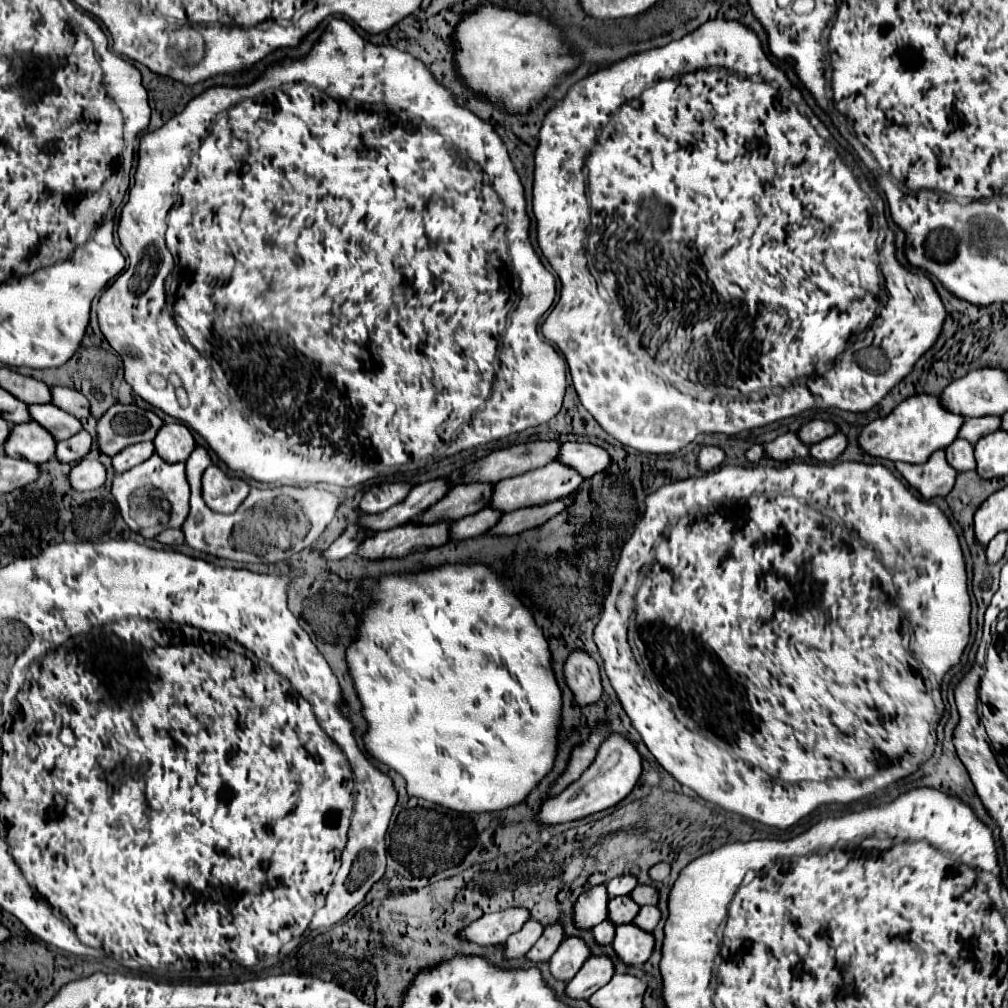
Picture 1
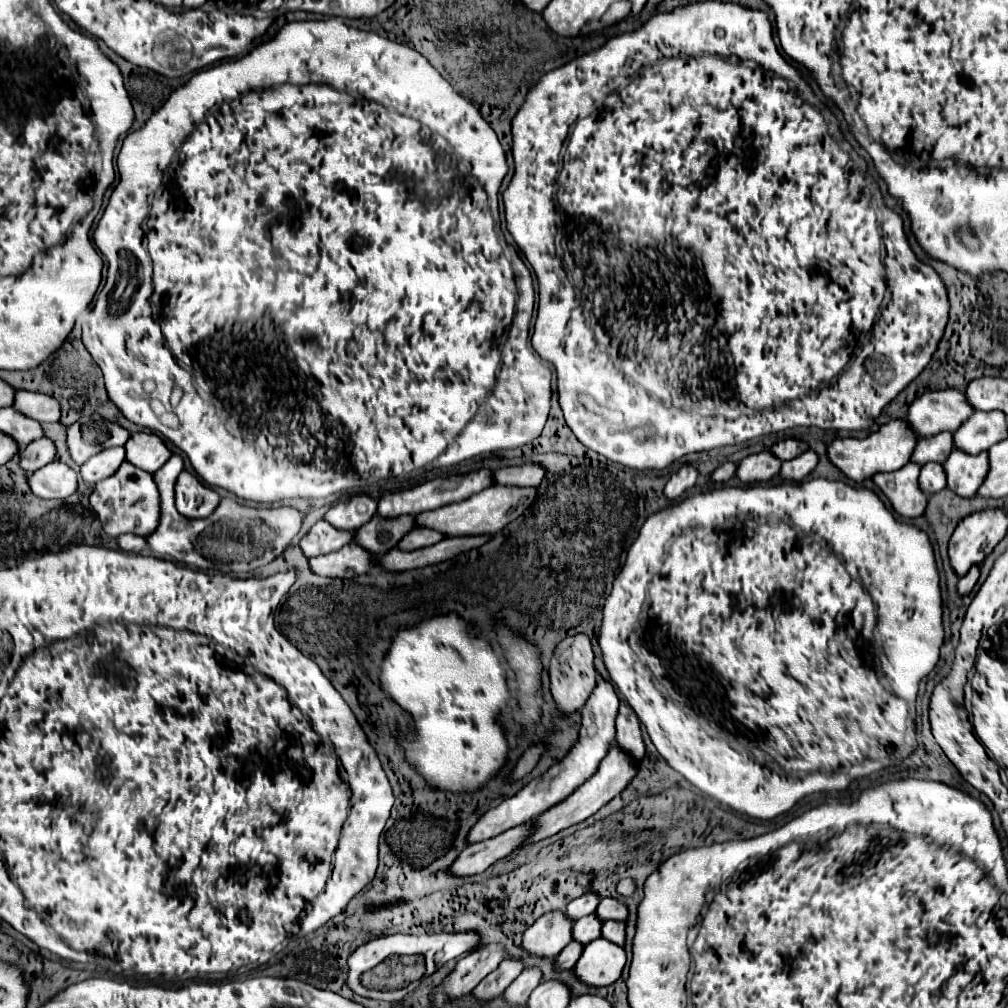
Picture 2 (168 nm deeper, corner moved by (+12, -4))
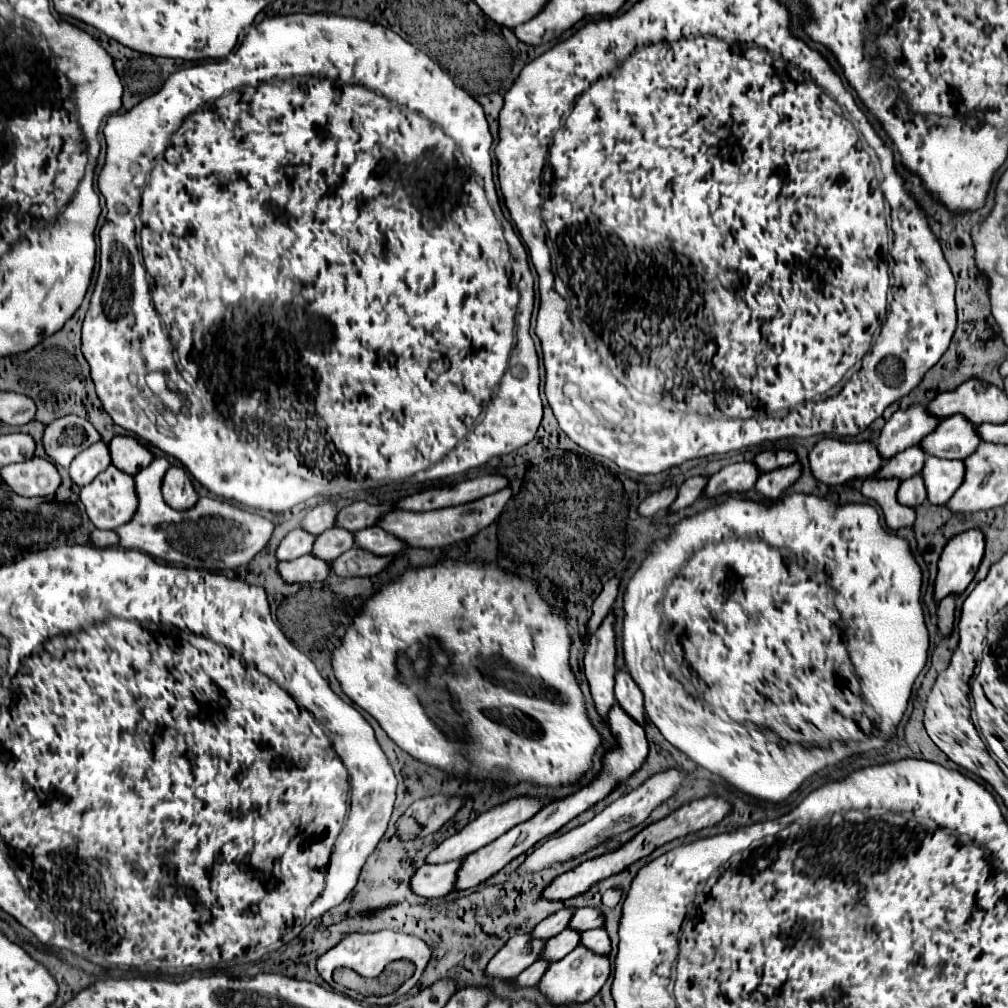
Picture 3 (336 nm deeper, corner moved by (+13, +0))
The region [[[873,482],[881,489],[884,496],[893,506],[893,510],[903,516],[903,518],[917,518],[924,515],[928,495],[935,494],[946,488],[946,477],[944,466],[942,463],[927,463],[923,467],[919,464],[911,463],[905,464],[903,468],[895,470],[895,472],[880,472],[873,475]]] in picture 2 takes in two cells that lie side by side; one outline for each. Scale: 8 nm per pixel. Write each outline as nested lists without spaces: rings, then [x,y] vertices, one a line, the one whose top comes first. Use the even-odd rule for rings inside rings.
[[[910,461],[895,472],[880,472],[872,477],[893,510],[903,518],[915,519],[925,513],[928,495],[921,492],[918,484],[921,468]]]
[[[927,463],[921,468],[918,478],[921,492],[932,495],[946,488],[946,477],[942,463]]]

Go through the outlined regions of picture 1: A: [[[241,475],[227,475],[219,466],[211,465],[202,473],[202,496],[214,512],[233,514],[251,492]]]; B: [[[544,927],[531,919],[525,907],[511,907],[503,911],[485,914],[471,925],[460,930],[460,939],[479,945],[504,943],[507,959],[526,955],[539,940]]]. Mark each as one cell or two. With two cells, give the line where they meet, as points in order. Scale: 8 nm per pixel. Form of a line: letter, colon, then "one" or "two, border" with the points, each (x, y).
A: one
B: two, border (530, 919), (516, 932), (504, 943)

